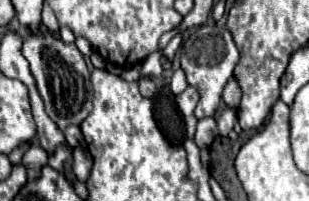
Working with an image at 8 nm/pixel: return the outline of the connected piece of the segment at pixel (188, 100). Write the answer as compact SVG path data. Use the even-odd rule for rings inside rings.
M191 85L181 95L177 95L177 105L179 105L185 119L193 119L193 111L195 111L197 101L199 101L199 91Z

